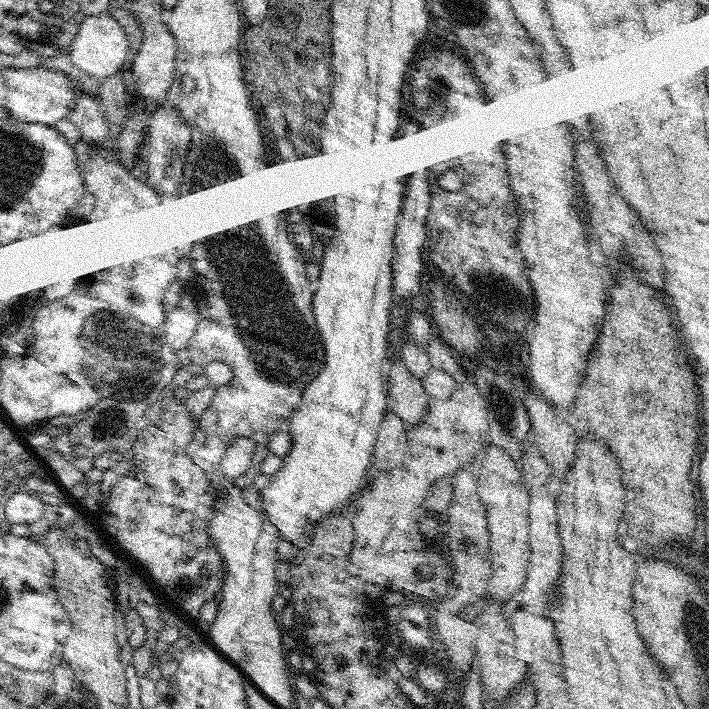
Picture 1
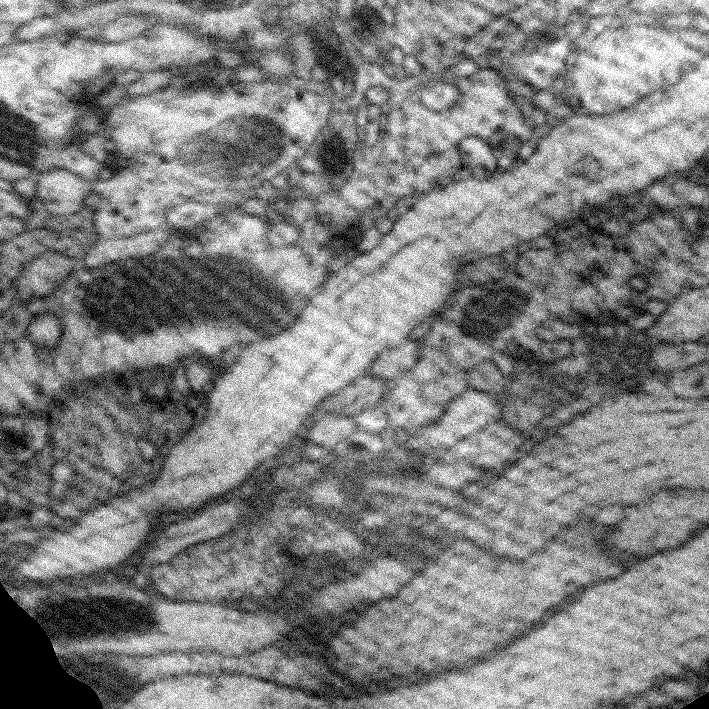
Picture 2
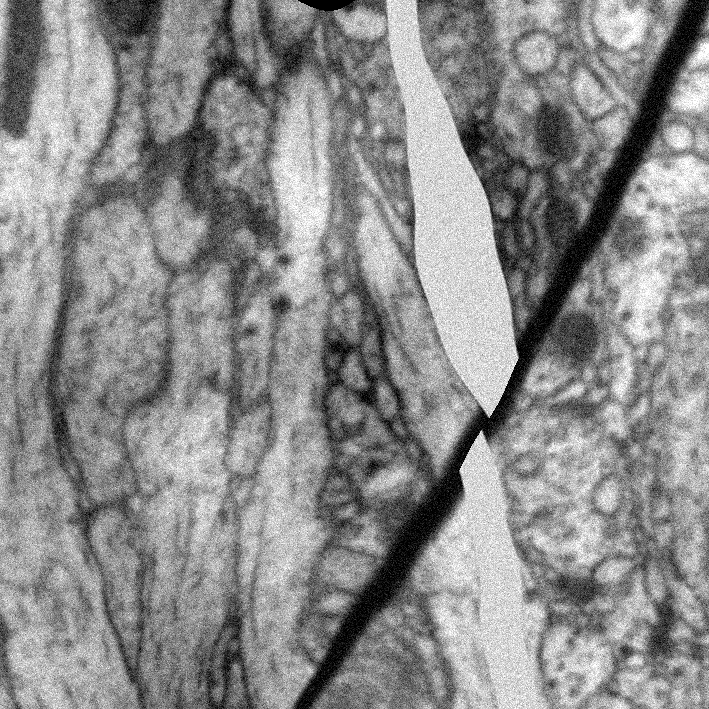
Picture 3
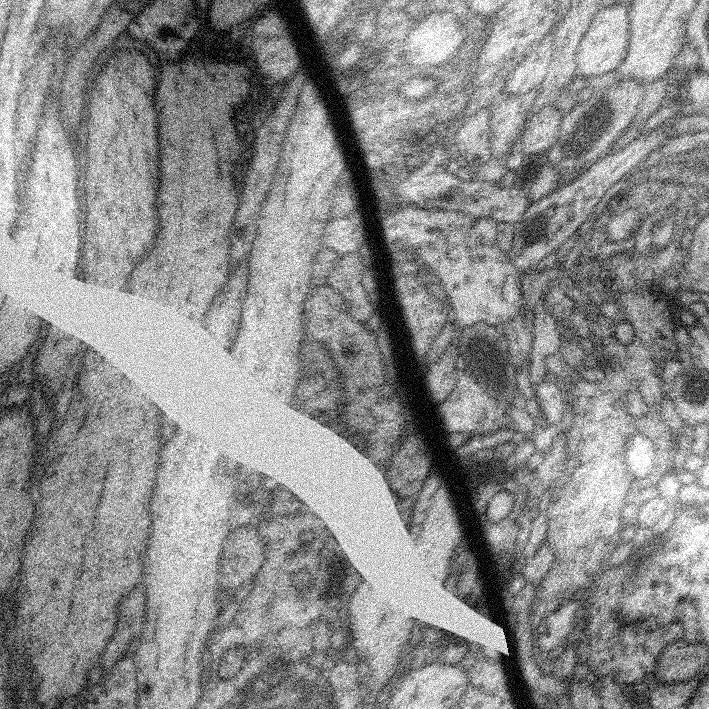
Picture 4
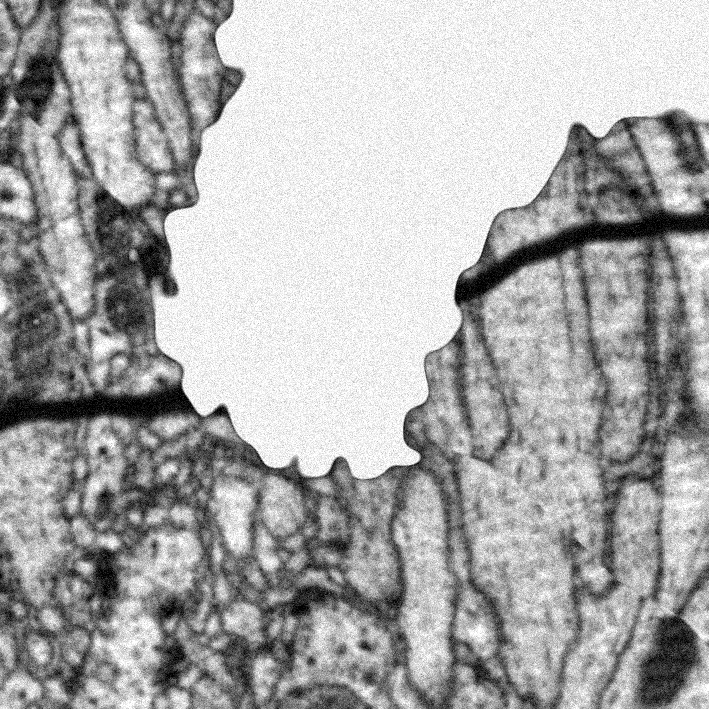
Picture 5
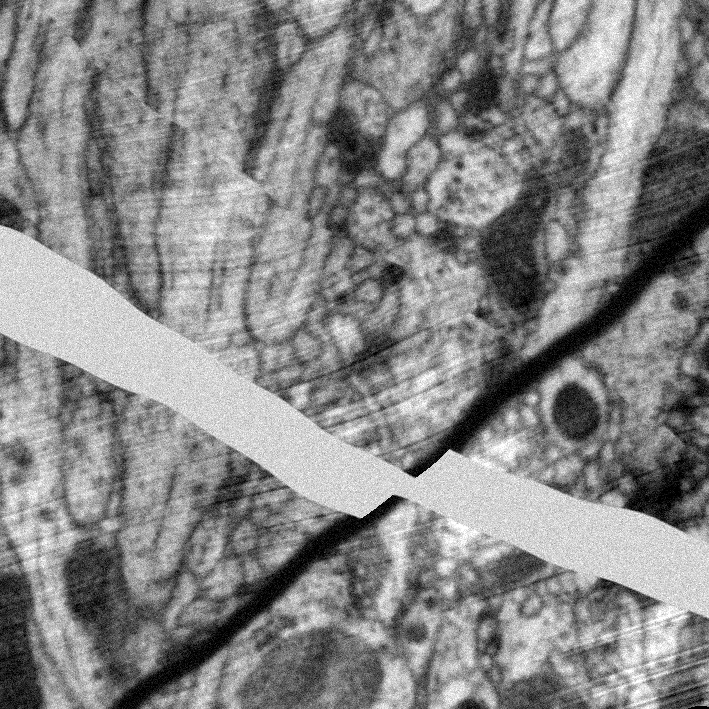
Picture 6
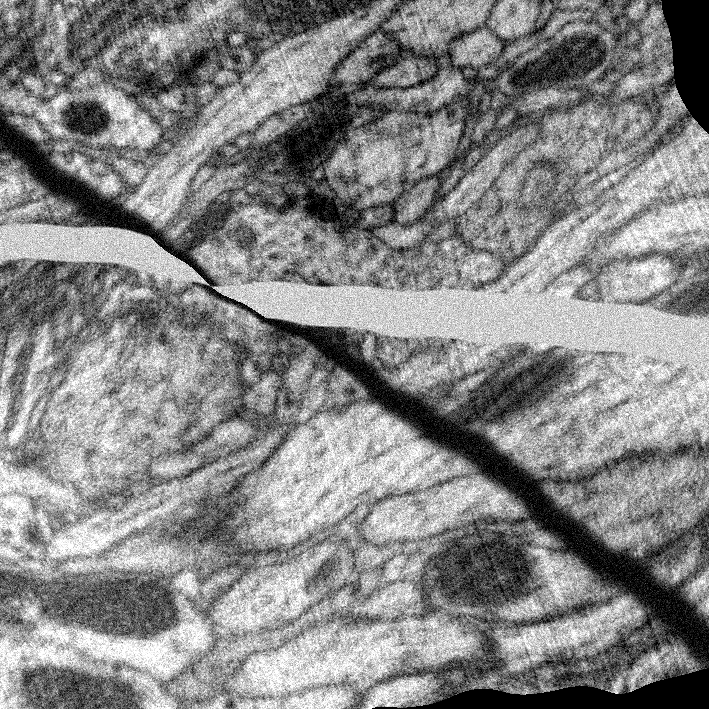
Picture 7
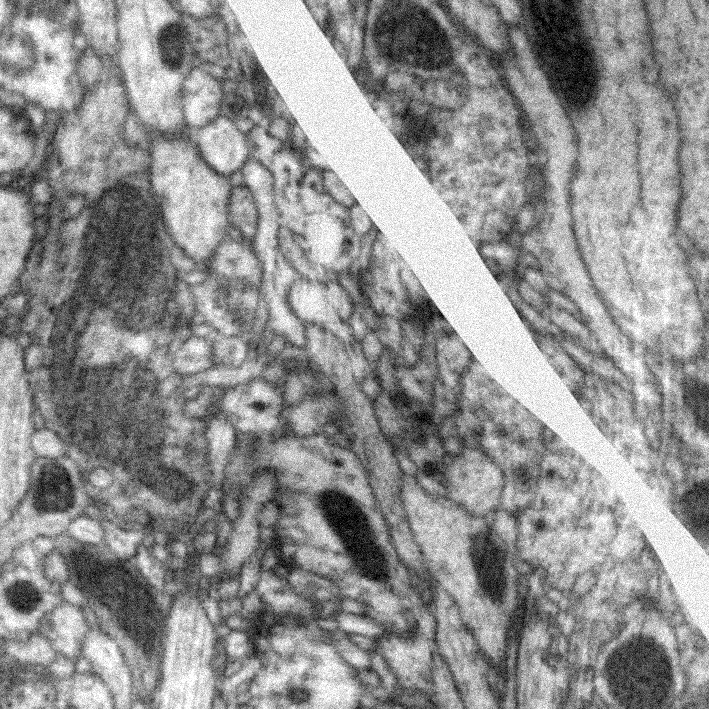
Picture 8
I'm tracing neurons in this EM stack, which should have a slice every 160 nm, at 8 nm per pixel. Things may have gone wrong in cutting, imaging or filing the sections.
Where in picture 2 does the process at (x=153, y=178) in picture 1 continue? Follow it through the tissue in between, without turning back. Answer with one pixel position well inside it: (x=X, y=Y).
(x=108, y=249)

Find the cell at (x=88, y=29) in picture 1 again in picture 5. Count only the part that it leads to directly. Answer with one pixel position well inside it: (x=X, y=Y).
(x=152, y=149)

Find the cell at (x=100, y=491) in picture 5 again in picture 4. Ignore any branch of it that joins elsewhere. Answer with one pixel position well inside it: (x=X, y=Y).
(x=552, y=401)

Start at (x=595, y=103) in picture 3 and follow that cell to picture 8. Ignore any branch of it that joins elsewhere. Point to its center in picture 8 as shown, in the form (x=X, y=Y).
(x=241, y=208)

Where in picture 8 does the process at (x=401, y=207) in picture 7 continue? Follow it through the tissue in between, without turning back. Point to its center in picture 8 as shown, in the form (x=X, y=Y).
(x=338, y=189)

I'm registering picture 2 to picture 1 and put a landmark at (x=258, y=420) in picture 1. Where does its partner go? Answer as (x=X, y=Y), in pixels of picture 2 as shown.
(x=341, y=241)

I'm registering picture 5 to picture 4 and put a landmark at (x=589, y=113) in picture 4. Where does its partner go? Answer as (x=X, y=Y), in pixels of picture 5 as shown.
(x=140, y=206)

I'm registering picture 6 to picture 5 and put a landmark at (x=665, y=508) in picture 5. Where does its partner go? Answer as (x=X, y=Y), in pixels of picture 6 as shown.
(x=63, y=441)

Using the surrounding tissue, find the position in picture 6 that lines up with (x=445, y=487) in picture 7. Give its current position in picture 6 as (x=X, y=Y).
(x=155, y=189)

